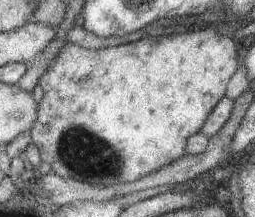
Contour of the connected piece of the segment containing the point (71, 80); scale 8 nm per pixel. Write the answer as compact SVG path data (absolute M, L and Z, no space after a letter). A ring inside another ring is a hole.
M208 27L204 30L189 30L171 35L144 36L130 43L104 49L86 49L73 44L65 44L65 47L58 49L55 58L49 62L47 69L38 78L37 84L41 87L43 96L38 104L35 122L30 128L30 140L38 148L41 162L47 163L57 176L101 186L109 186L115 182L135 181L147 173L170 165L174 160L185 155L184 149L188 136L200 132L211 109L224 97L227 81L238 67L236 41L219 33L217 29Z

